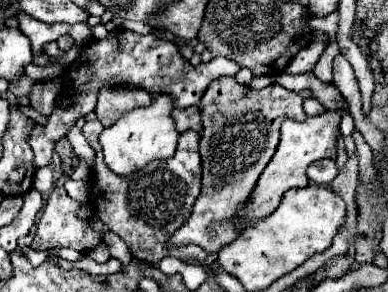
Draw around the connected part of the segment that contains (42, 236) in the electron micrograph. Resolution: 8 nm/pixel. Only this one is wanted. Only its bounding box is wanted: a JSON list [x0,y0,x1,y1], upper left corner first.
[31,187,101,253]

